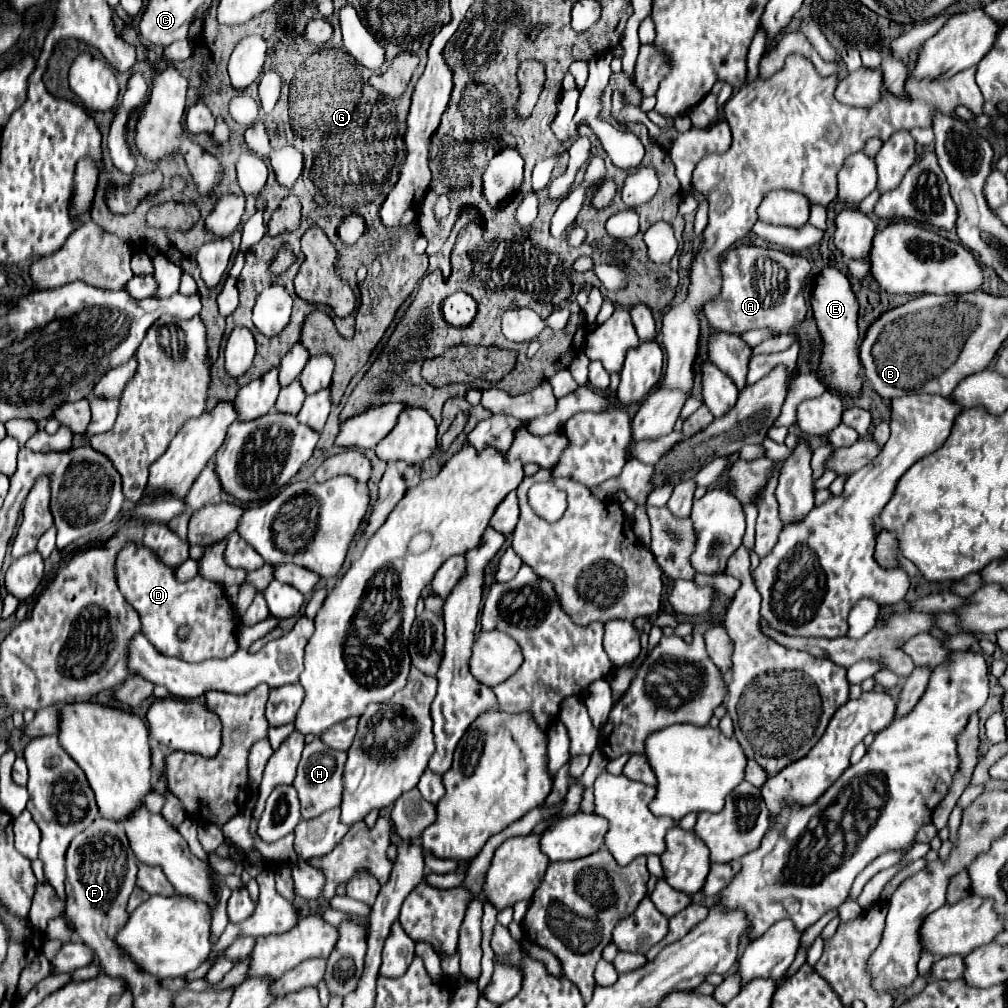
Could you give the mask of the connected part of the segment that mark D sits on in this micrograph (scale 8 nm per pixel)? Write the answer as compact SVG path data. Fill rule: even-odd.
M129 543L119 553L117 583L123 597L141 617L141 633L161 655L195 663L229 657L239 649L235 639L235 613L223 595L221 585L199 575L191 581L179 583L173 567L159 563L159 559L147 551L147 547L135 543ZM185 623L191 623L191 637L187 641L179 641L177 629Z

